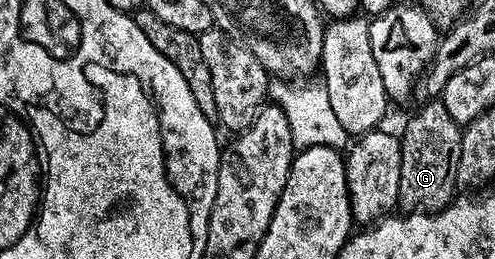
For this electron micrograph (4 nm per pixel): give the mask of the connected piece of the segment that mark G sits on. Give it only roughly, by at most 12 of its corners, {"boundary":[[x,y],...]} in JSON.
{"boundary":[[442,100],[399,137],[399,205],[438,211],[457,193],[463,129]]}

